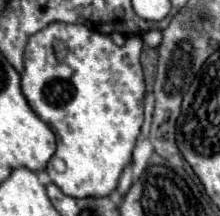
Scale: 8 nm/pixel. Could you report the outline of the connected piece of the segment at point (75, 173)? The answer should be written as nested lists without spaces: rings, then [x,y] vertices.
[[[52,22],[32,34],[24,50],[24,72],[20,76],[22,94],[40,120],[56,134],[56,152],[50,158],[46,172],[50,180],[68,196],[110,196],[118,186],[118,178],[132,160],[132,150],[142,126],[144,74],[140,66],[142,38],[130,36],[124,46],[116,46],[110,36],[88,30],[82,24]]]

